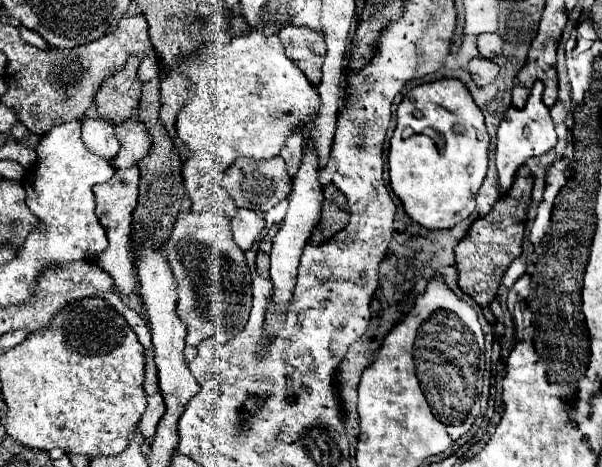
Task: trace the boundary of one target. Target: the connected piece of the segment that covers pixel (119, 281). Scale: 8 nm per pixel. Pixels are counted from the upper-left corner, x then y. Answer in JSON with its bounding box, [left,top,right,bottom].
[92,166,140,298]

